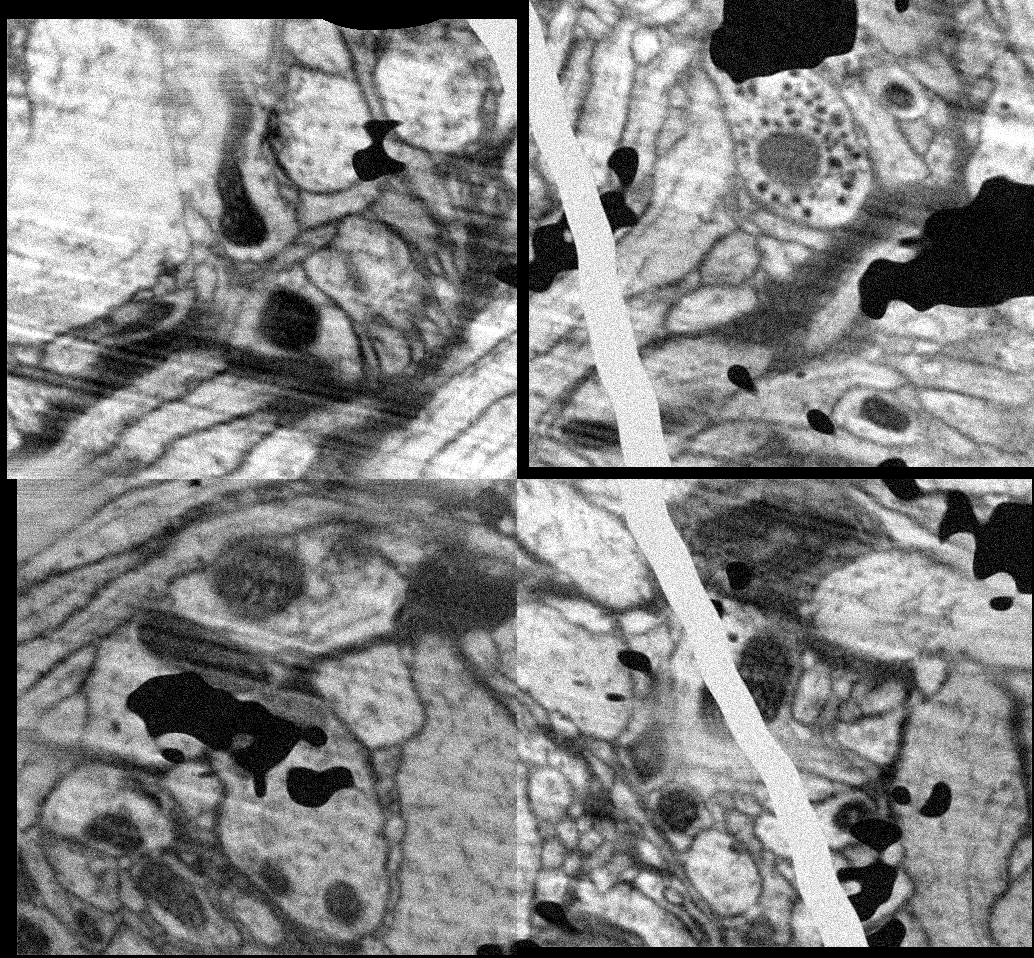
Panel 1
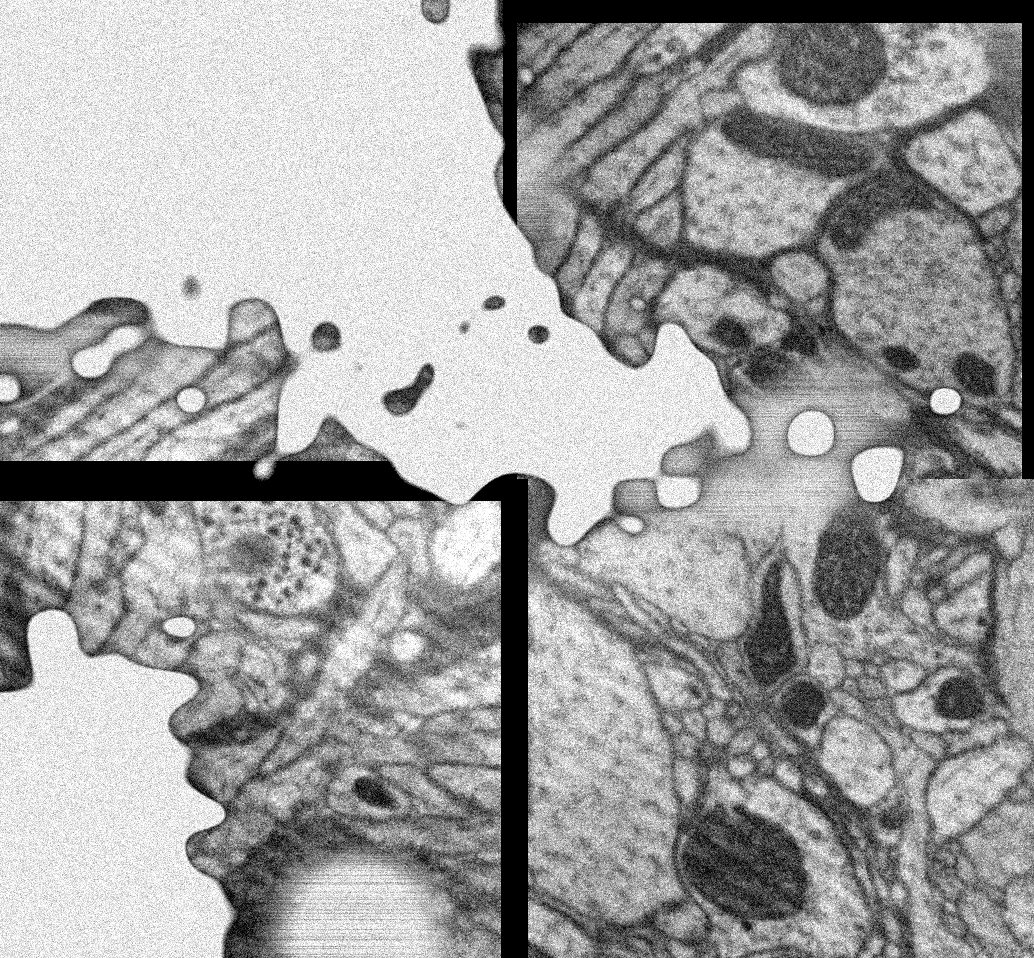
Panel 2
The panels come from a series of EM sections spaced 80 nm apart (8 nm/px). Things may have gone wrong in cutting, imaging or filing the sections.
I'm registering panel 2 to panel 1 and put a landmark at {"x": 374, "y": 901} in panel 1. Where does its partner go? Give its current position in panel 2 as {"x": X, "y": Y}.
{"x": 996, "y": 363}

